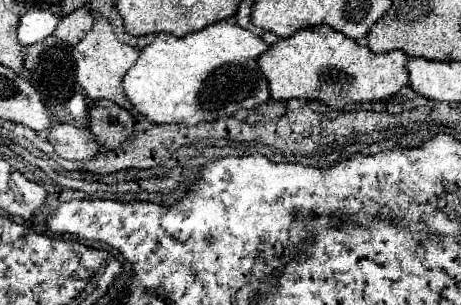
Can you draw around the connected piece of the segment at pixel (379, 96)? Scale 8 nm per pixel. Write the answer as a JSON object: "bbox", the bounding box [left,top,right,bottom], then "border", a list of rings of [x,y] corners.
{"bbox":[260,26,408,110],"border":[[[330,26],[302,28],[290,38],[278,40],[260,56],[260,70],[270,82],[274,100],[318,100],[328,108],[342,110],[348,104],[382,102],[408,86],[408,56],[402,50],[374,54],[368,46],[346,38]]]}

